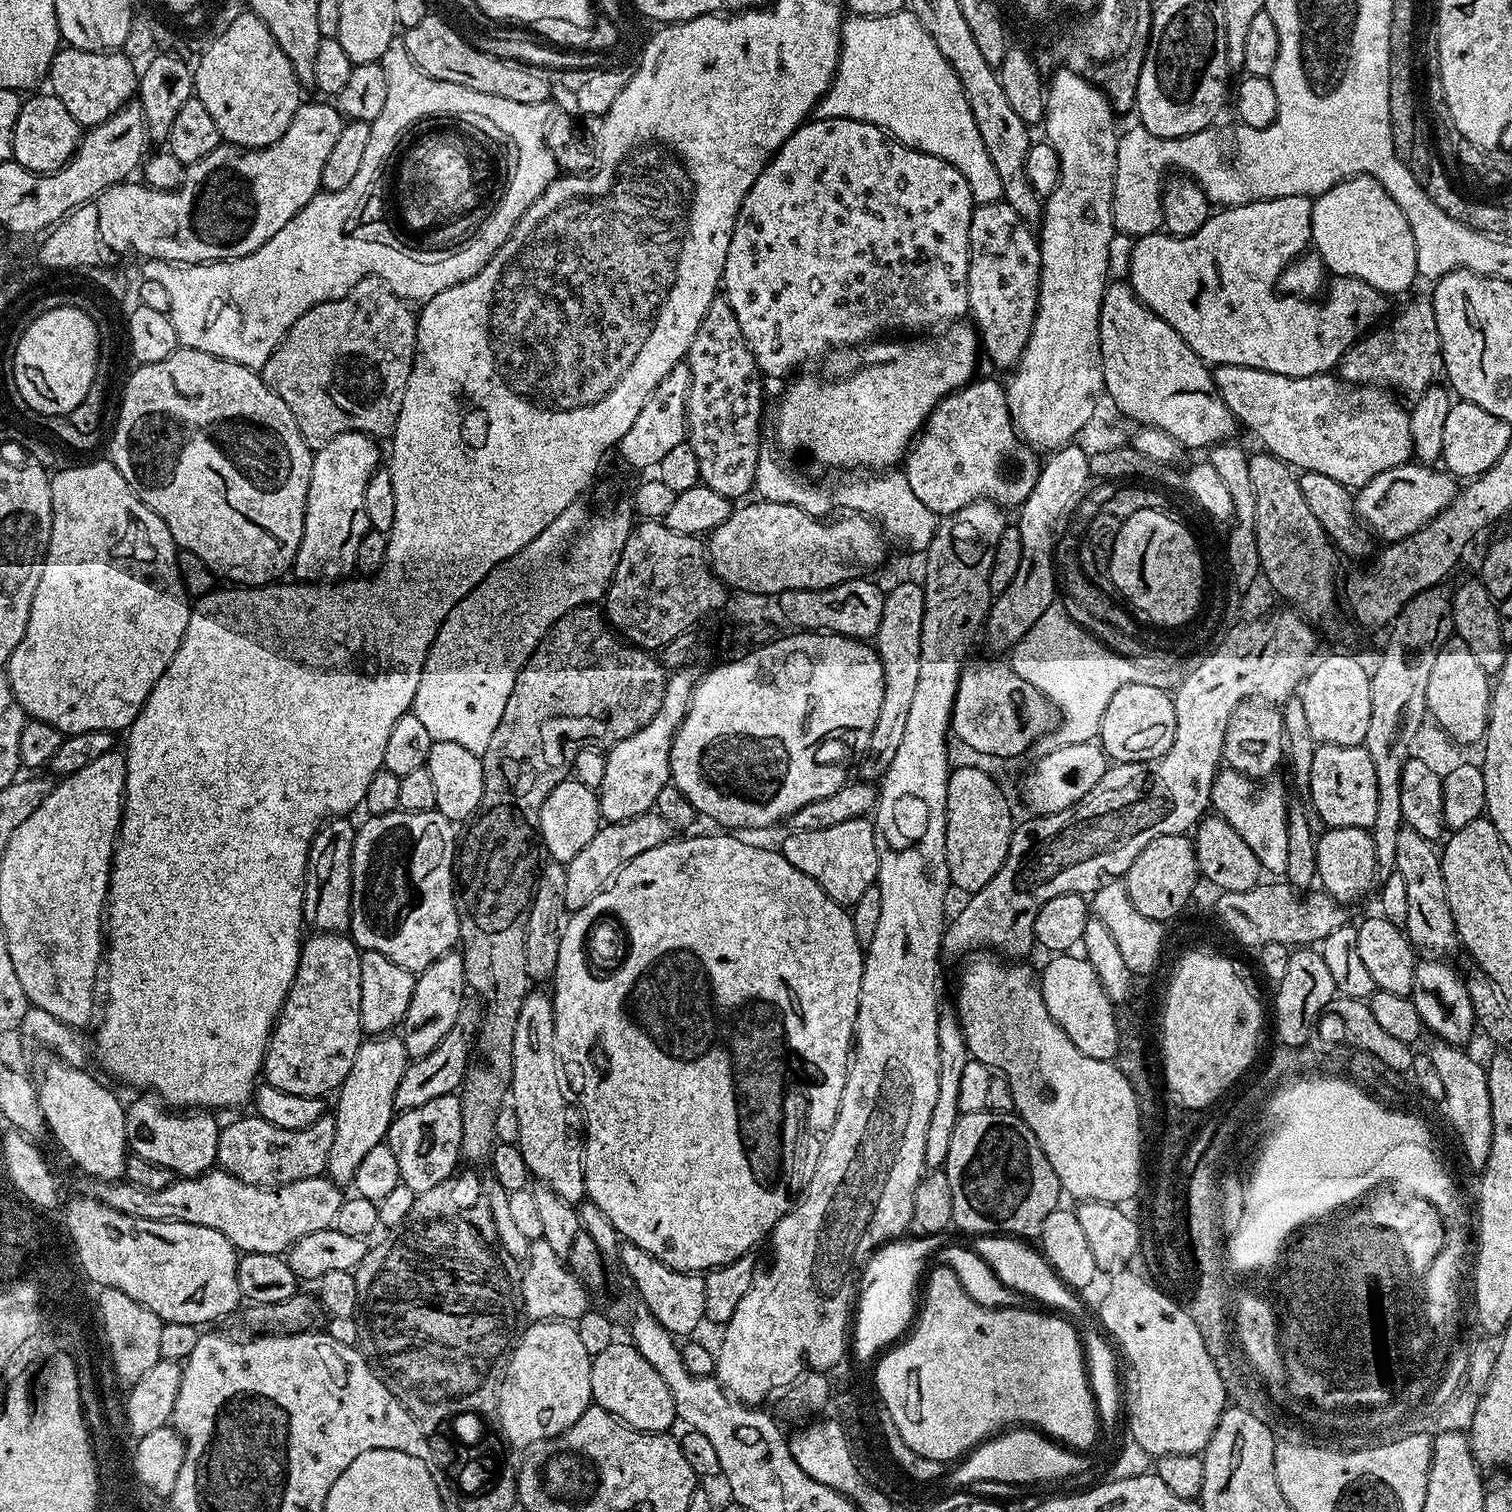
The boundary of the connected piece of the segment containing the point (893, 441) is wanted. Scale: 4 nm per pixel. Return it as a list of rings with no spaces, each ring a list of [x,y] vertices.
[[[957,322],[951,325],[947,330],[941,331],[939,335],[940,334],[941,336],[937,338],[936,344],[884,344],[877,350],[876,361],[874,361],[873,364],[868,364],[865,368],[858,369],[853,376],[848,376],[845,380],[823,380],[820,376],[797,375],[795,379],[791,381],[793,384],[785,390],[784,397],[780,400],[780,409],[776,412],[776,440],[780,443],[781,450],[784,452],[801,452],[804,456],[812,456],[813,462],[820,468],[852,468],[848,470],[895,469],[897,465],[905,459],[906,453],[911,449],[918,433],[923,429],[926,421],[928,421],[930,413],[933,412],[950,393],[963,388],[977,375],[976,348],[978,352],[978,333],[975,327],[968,322]]]

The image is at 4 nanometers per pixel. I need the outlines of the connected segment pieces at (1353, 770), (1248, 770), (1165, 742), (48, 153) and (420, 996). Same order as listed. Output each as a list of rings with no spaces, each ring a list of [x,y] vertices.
[[[1319,745],[1313,754],[1310,794],[1327,827],[1371,829],[1374,814],[1378,814],[1378,778],[1368,749],[1363,746]]]
[[[1245,698],[1232,711],[1224,731],[1222,760],[1235,772],[1253,778],[1271,777],[1282,760],[1282,745],[1285,743],[1283,714],[1273,701],[1263,698]]]
[[[1131,683],[1122,686],[1110,698],[1110,703],[1103,711],[1100,719],[1100,734],[1098,742],[1104,749],[1105,755],[1115,763],[1153,763],[1169,752],[1174,742],[1174,730],[1177,729],[1177,712],[1173,706],[1174,698],[1163,688],[1148,683]]]
[[[51,94],[32,96],[28,101],[19,105],[16,122],[10,129],[12,136],[11,159],[22,165],[26,170],[47,174],[59,172],[64,163],[69,160],[80,144],[82,126],[62,106],[62,102]]]
[[[453,950],[446,953],[442,958],[438,958],[429,968],[416,976],[416,985],[414,986],[414,994],[410,998],[410,1006],[406,1010],[402,1021],[402,1039],[404,1049],[408,1055],[409,1061],[418,1058],[426,1058],[426,1054],[430,1054],[430,1050],[434,1050],[442,1042],[442,1038],[446,1038],[446,1034],[450,1034],[452,1028],[457,1027],[460,1016],[460,1007],[464,1004],[464,992],[466,993],[466,985],[464,982],[464,958],[459,951]]]

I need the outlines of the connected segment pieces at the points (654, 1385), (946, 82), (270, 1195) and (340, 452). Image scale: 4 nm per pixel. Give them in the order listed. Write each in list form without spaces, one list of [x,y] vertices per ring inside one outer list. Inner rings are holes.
[[[613,1343],[610,1348],[591,1357],[592,1399],[599,1407],[613,1413],[616,1419],[623,1420],[629,1428],[637,1428],[640,1432],[668,1432],[671,1424],[678,1420],[672,1391],[638,1349],[624,1344]]]
[[[910,10],[886,14],[885,16],[857,16],[849,15],[840,25],[840,61],[836,67],[836,76],[828,88],[828,95],[822,97],[818,105],[818,112],[824,118],[846,118],[847,120],[861,120],[867,124],[873,124],[876,128],[883,128],[893,140],[898,140],[907,148],[917,148],[919,152],[925,152],[931,156],[942,158],[950,162],[966,178],[966,182],[972,191],[972,199],[976,204],[994,204],[1003,197],[1002,178],[998,178],[998,170],[994,170],[994,162],[990,162],[990,154],[986,154],[986,146],[982,142],[982,134],[978,134],[978,126],[974,122],[974,114],[970,110],[970,102],[966,102],[966,94],[962,90],[962,82],[958,82],[958,74],[942,58],[942,50],[934,46],[934,38],[926,34],[922,22]]]
[[[223,1170],[204,1172],[191,1178],[176,1178],[170,1186],[162,1190],[140,1188],[137,1184],[127,1182],[108,1182],[101,1188],[104,1189],[98,1193],[99,1199],[127,1216],[151,1220],[177,1220],[194,1226],[206,1226],[210,1230],[218,1230],[218,1234],[225,1236],[241,1253],[257,1252],[275,1256],[287,1253],[292,1245],[306,1238],[308,1234],[333,1227],[342,1199],[341,1189],[324,1176],[282,1184],[278,1188],[260,1188],[257,1184],[242,1182]]]
[[[343,432],[326,442],[326,446],[315,449],[302,542],[294,561],[297,581],[336,582],[355,569],[358,544],[369,531],[364,505],[366,482],[382,464],[376,444],[379,443],[364,432]]]

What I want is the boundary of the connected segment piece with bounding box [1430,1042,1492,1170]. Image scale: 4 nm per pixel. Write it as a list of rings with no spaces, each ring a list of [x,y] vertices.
[[[1443,1042],[1435,1046],[1437,1048],[1431,1049],[1430,1055],[1444,1083],[1442,1107],[1460,1139],[1460,1148],[1469,1166],[1476,1170],[1483,1169],[1490,1154],[1492,1134],[1490,1090],[1487,1089],[1485,1065],[1471,1060],[1463,1047]]]

